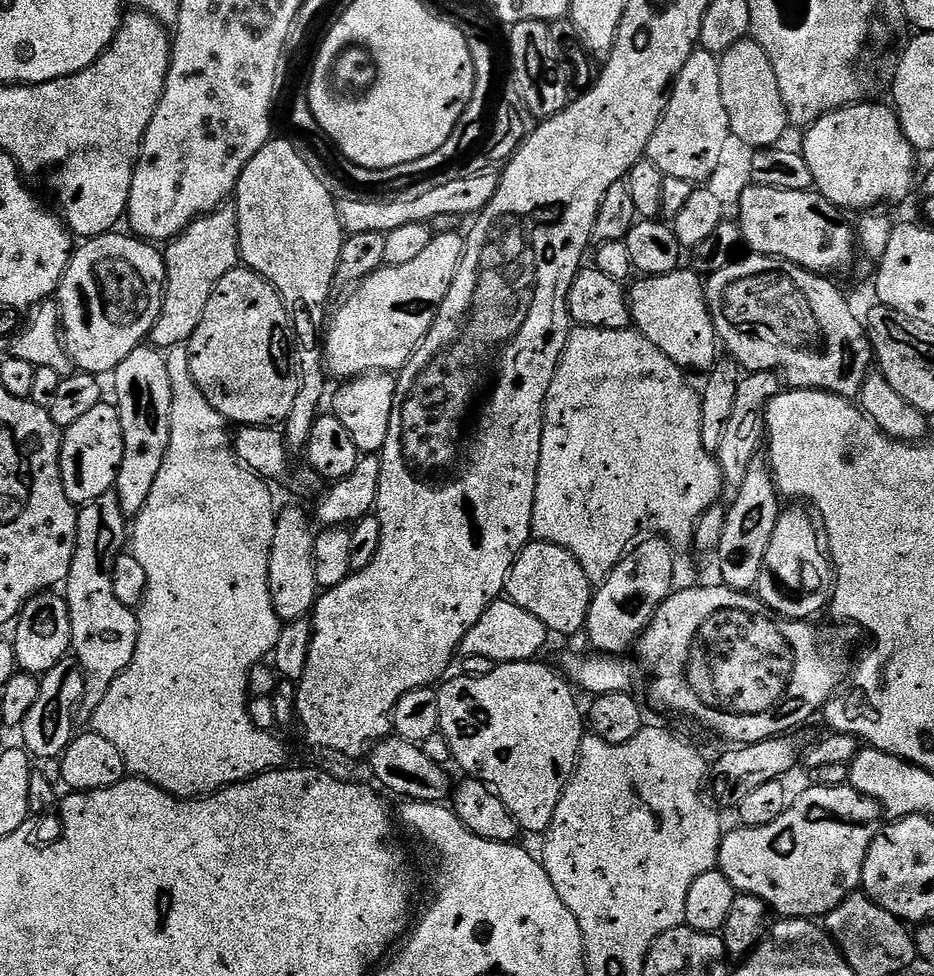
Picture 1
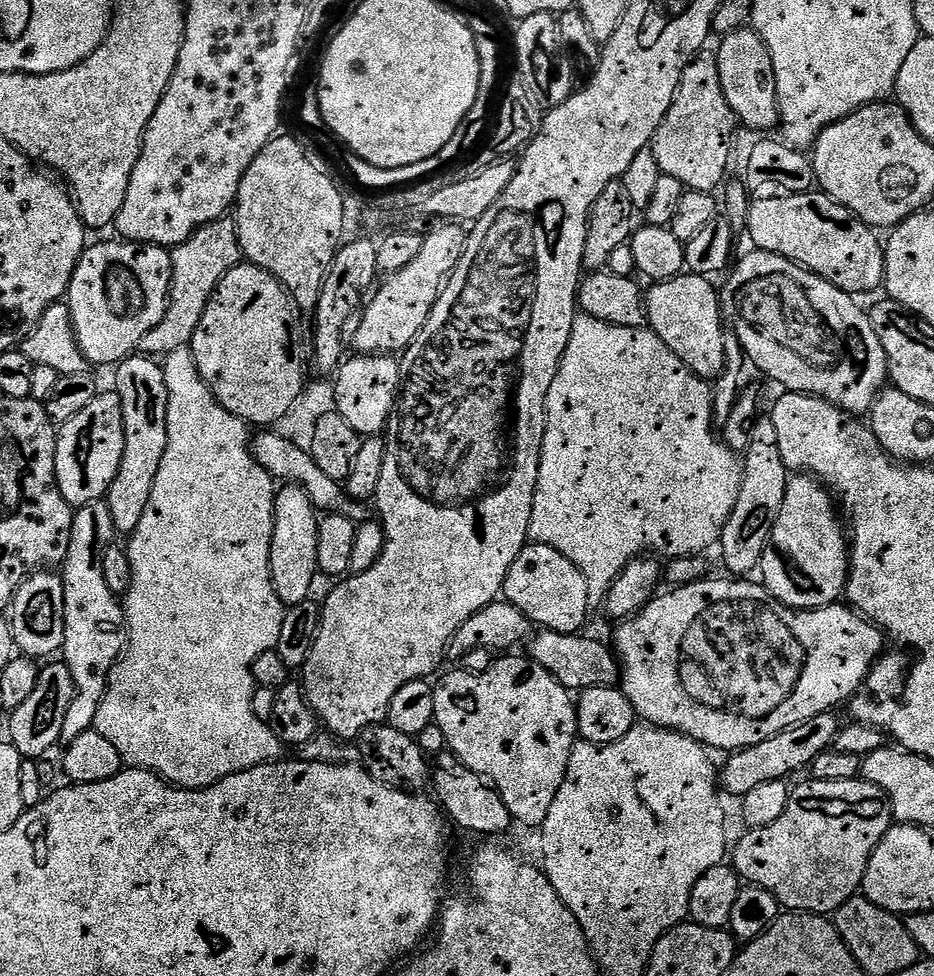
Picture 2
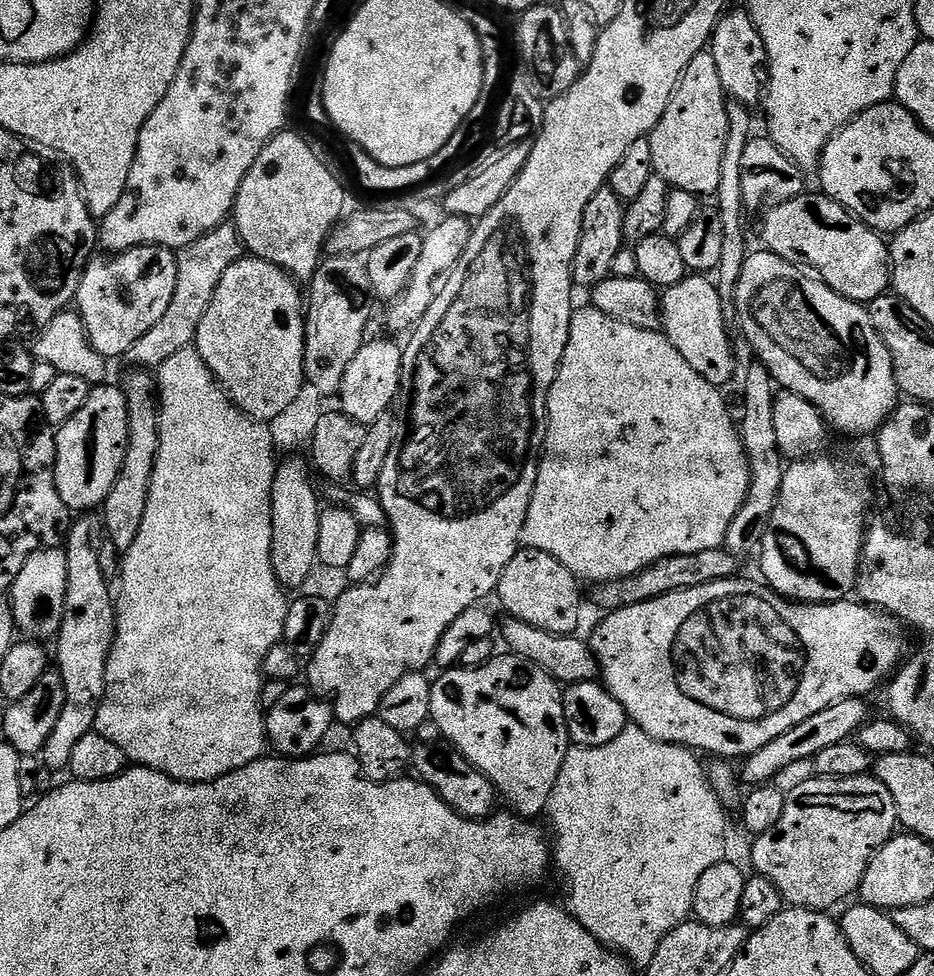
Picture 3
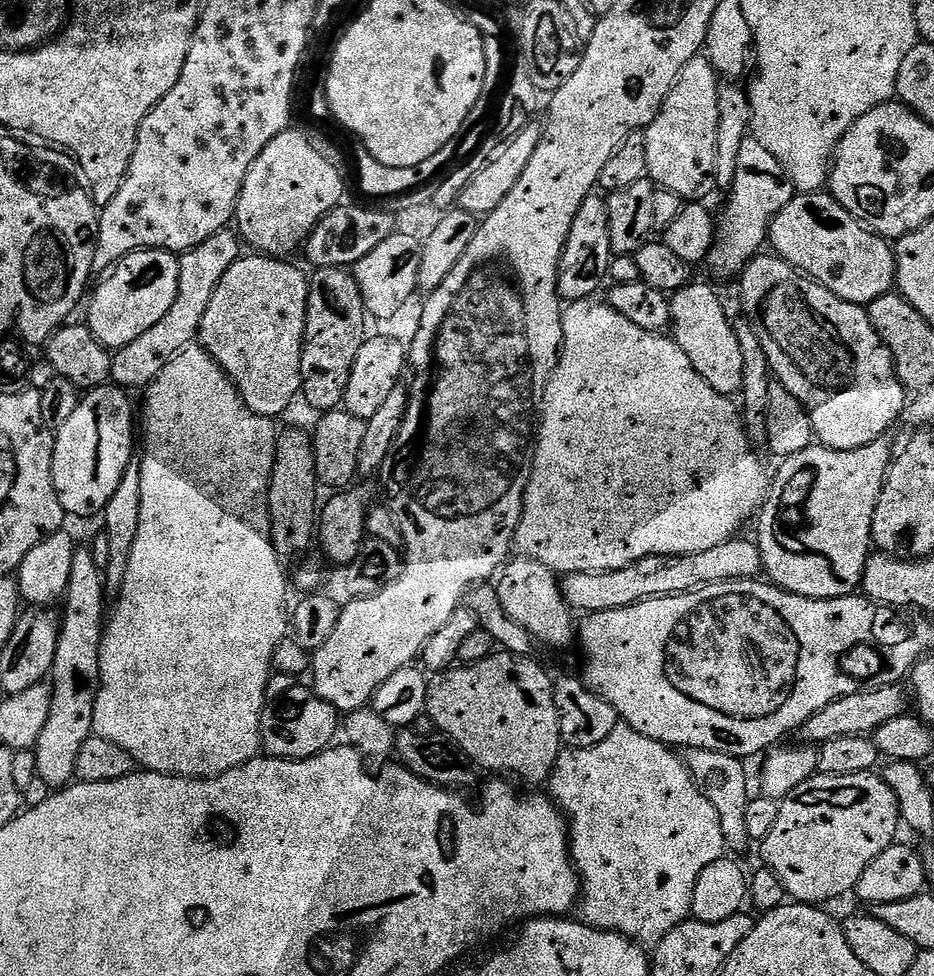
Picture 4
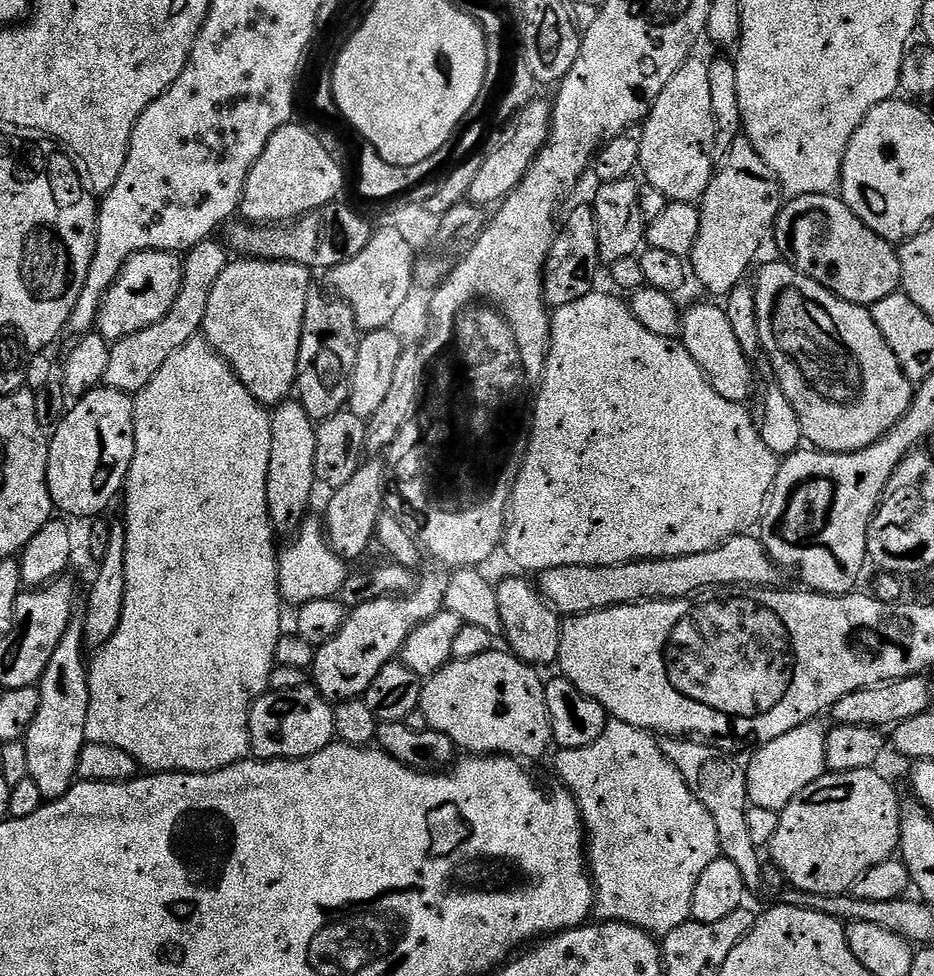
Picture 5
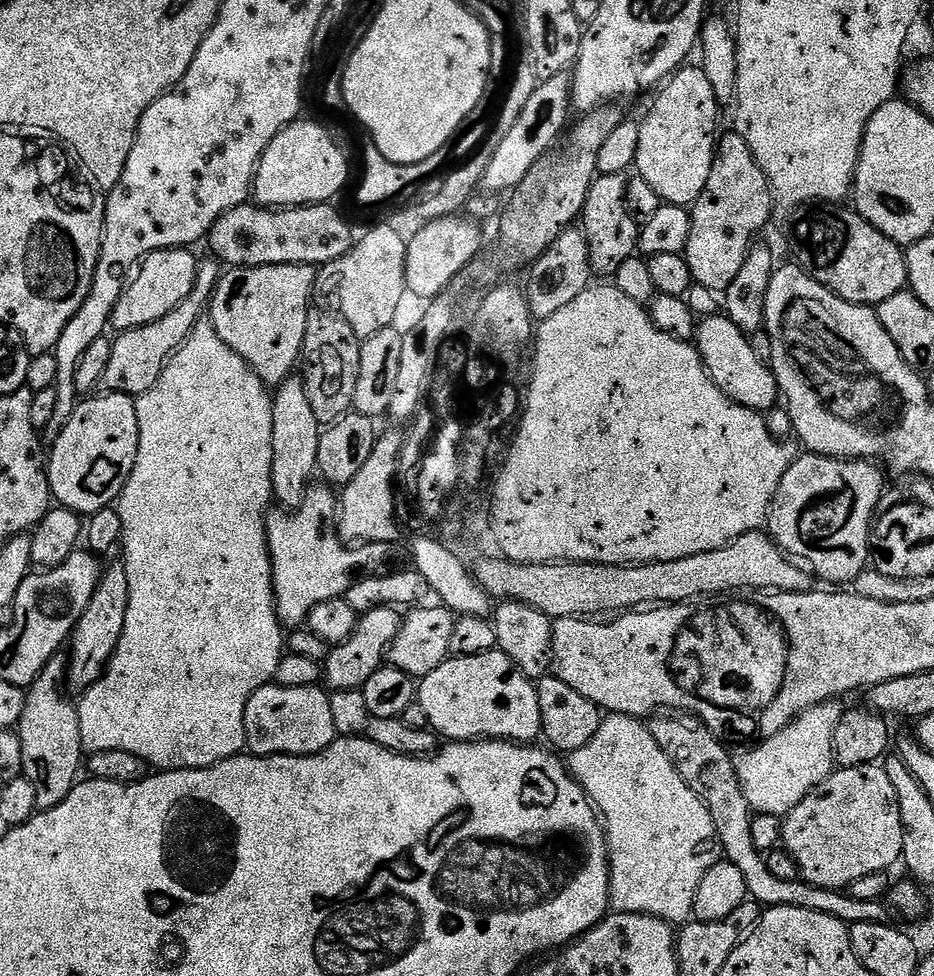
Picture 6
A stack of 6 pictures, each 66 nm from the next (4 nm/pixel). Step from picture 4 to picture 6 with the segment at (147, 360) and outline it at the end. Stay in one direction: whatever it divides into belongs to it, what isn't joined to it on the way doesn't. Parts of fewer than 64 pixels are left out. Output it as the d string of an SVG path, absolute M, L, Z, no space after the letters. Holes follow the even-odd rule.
M208 258L208 261L201 263L196 270L196 285L194 290L190 290L190 294L186 294L186 298L182 298L182 302L178 302L178 306L174 310L170 310L170 314L166 314L162 318L158 318L158 322L150 322L146 326L138 326L129 332L121 332L112 340L112 353L110 354L110 363L106 365L106 374L102 374L100 383L104 392L121 392L133 398L146 394L146 390L150 390L150 386L154 386L154 382L158 382L158 378L162 374L162 370L168 365L168 360L179 350L186 342L186 338L194 330L194 326L200 323L205 315L206 309L212 303L212 296L216 293L216 284L220 281L222 268L215 259Z

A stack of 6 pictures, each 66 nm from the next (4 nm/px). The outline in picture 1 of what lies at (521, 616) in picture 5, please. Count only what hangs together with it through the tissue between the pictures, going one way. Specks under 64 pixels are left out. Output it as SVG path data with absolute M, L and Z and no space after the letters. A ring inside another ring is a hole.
M545 540L530 542L521 550L510 570L506 585L507 599L522 606L522 610L530 610L530 614L534 614L534 618L538 618L538 622L546 625L549 633L556 635L557 632L560 636L572 636L575 632L583 633L585 631L593 595L594 585L586 578L586 570L582 570L578 558L574 558L574 554L570 554L570 550L557 544L547 544Z

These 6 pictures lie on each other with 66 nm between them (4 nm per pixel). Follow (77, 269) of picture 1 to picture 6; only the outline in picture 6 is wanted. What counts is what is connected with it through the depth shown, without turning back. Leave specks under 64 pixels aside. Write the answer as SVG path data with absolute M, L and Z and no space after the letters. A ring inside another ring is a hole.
M163 248L161 252L151 252L143 257L138 271L131 277L120 301L114 306L111 327L116 328L117 333L129 332L138 326L158 322L158 318L170 314L170 310L174 310L196 285L198 259L192 252L195 251L188 248Z

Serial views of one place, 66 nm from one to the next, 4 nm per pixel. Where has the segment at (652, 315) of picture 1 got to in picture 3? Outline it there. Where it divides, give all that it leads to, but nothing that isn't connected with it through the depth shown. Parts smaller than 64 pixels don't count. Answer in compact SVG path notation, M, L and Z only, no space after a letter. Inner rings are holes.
M689 274L682 282L663 289L660 302L660 323L674 350L718 389L732 380L736 372L736 356L728 341L729 325L722 318L722 302L715 283L707 275Z

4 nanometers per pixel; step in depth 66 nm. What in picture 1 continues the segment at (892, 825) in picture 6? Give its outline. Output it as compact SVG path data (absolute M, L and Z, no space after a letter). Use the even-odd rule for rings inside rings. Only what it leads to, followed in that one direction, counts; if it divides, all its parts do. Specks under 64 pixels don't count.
M817 784L815 786L808 786L808 789L797 800L795 797L789 803L787 810L782 814L782 818L774 818L774 822L770 822L770 826L754 826L753 828L736 826L733 832L725 831L720 841L718 871L735 886L737 893L745 892L746 894L754 894L758 898L762 898L762 902L766 902L769 909L777 917L824 918L827 917L828 913L834 911L846 897L853 895L861 887L862 866L866 866L866 854L870 850L874 838L879 834L881 827L882 813L880 803L874 798L868 798L866 794L854 790L851 784L839 784L838 786L822 786L821 784Z

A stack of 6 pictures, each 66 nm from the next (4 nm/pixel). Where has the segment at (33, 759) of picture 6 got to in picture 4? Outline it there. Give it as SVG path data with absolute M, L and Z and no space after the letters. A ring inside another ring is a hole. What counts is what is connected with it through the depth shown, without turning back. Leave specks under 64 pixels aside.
M77 547L74 566L70 566L68 591L62 597L64 612L60 621L58 650L54 654L50 673L50 718L46 718L46 726L42 726L42 734L38 734L34 749L36 775L52 790L73 783L78 750L82 750L82 742L93 735L94 702L96 689L100 686L100 643L106 627L105 588L106 580L101 565L94 562L91 547Z

